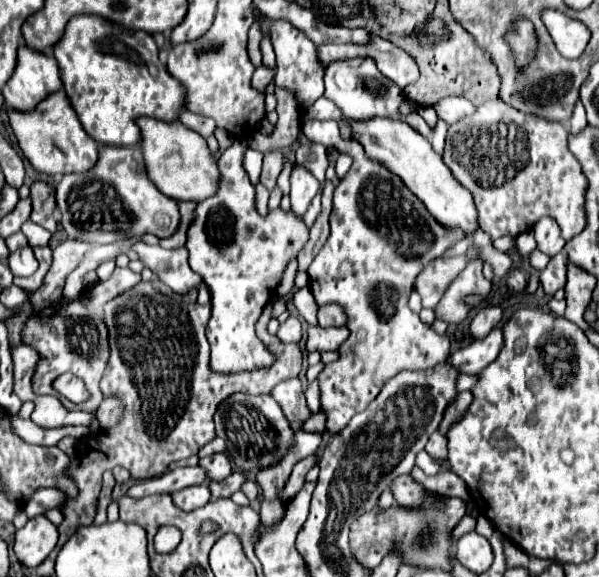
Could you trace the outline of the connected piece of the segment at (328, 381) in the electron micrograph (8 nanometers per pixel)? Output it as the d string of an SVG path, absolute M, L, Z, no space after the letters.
M307 121L303 125L303 133L311 143L333 145L337 153L349 155L353 159L349 173L335 187L331 237L307 269L309 287L317 305L343 305L347 313L347 327L351 329L349 339L339 347L339 359L331 365L325 365L319 375L321 409L327 413L327 431L341 431L355 413L361 413L379 395L387 379L403 369L429 369L449 357L449 339L425 327L419 315L407 307L407 301L411 295L409 291L413 291L413 281L423 267L429 265L429 261L443 257L449 247L465 237L465 233L457 227L447 229L433 219L425 205L413 193L409 193L409 189L405 189L399 177L393 177L393 173L381 169L381 165L365 159L365 153L357 141L341 139L337 121Z

